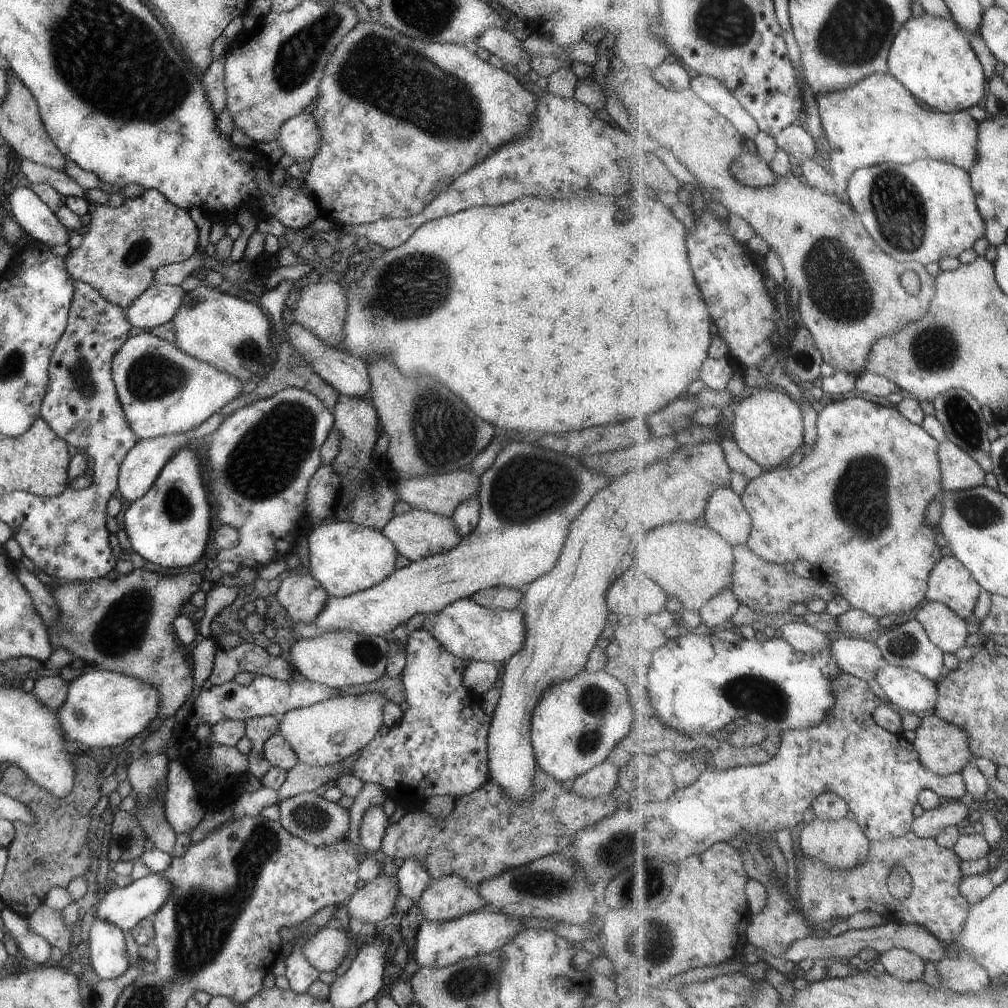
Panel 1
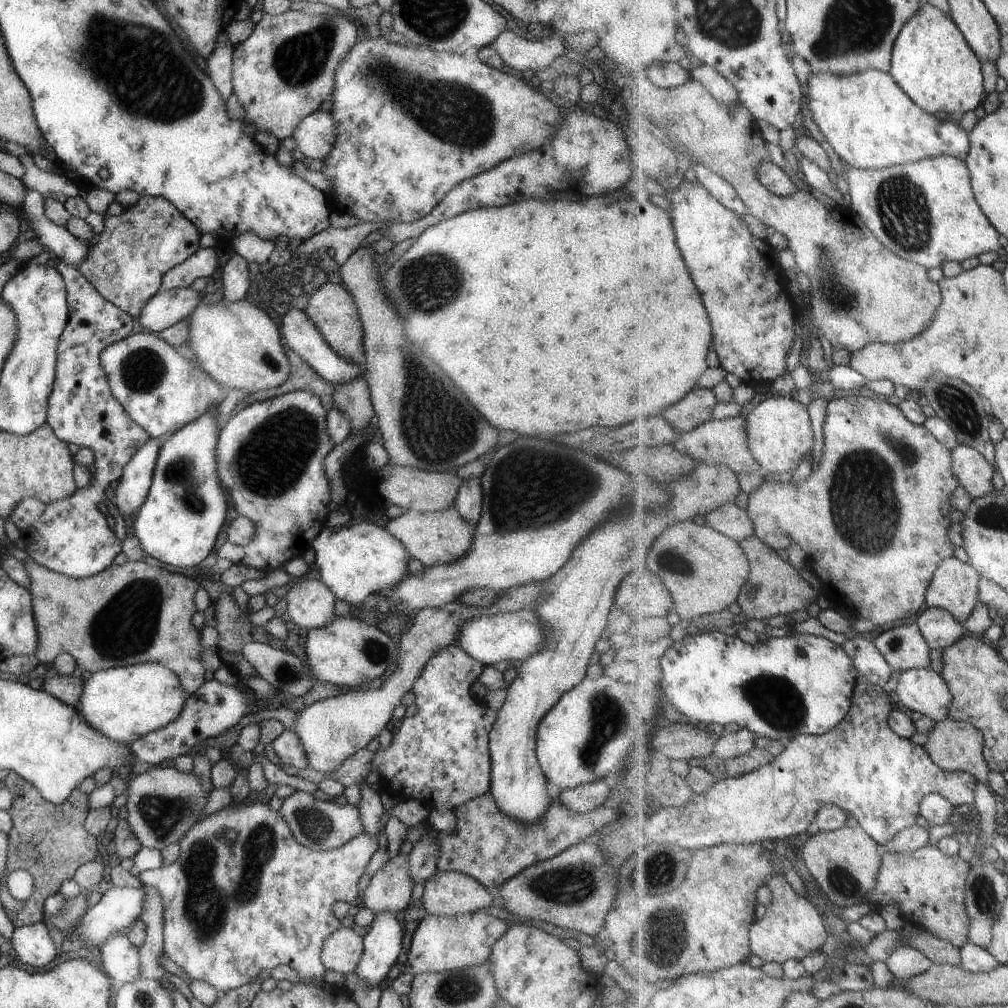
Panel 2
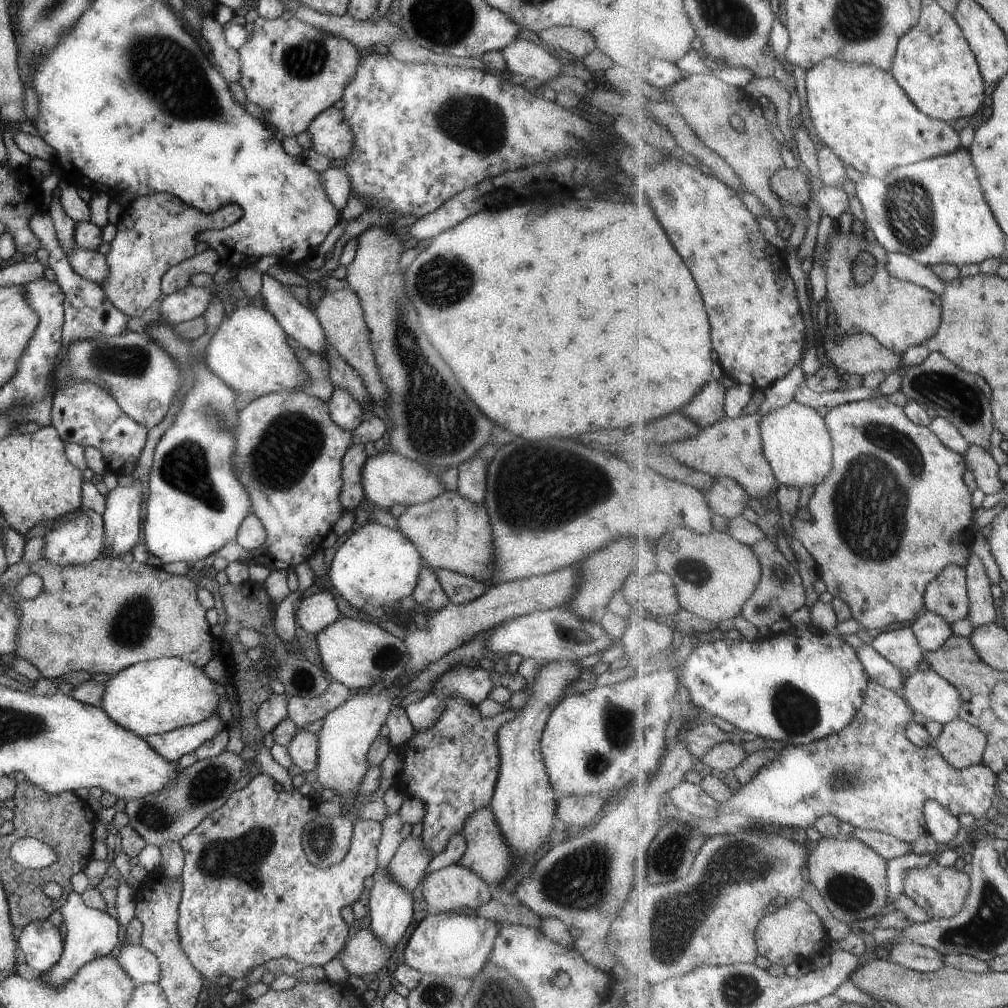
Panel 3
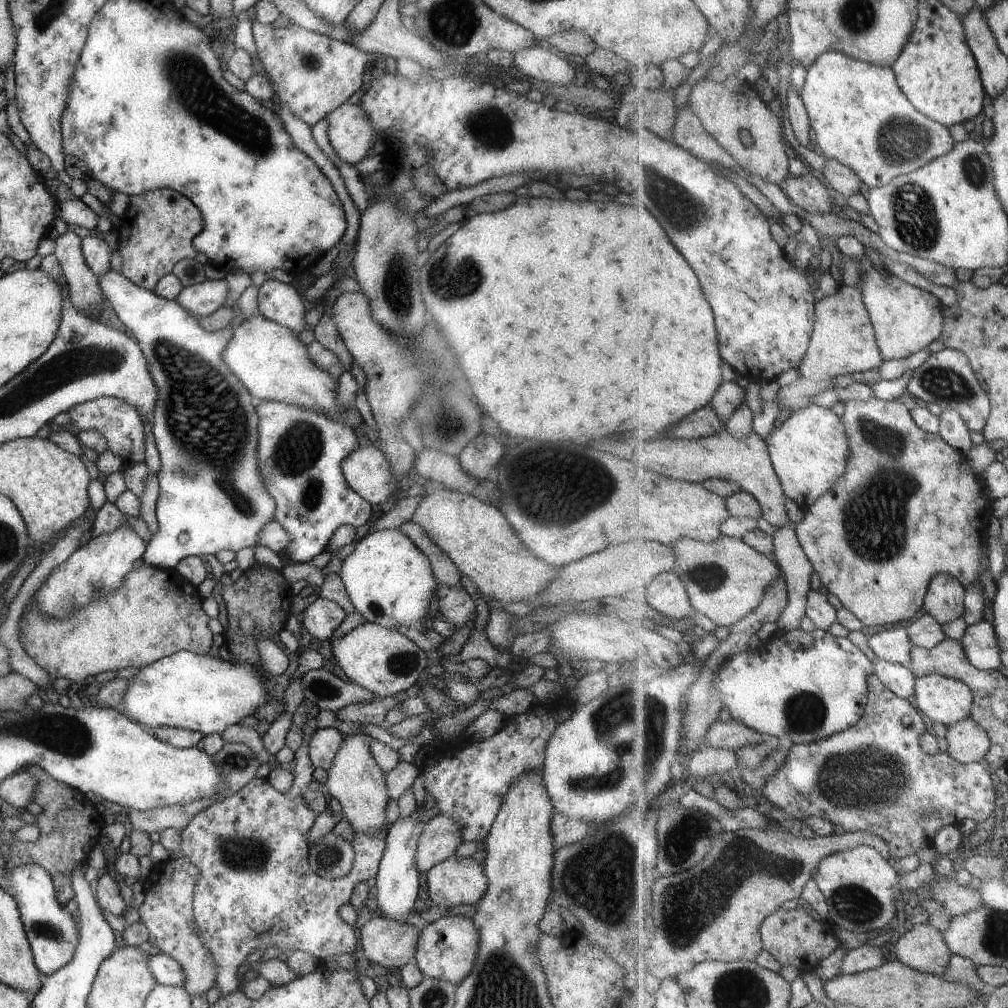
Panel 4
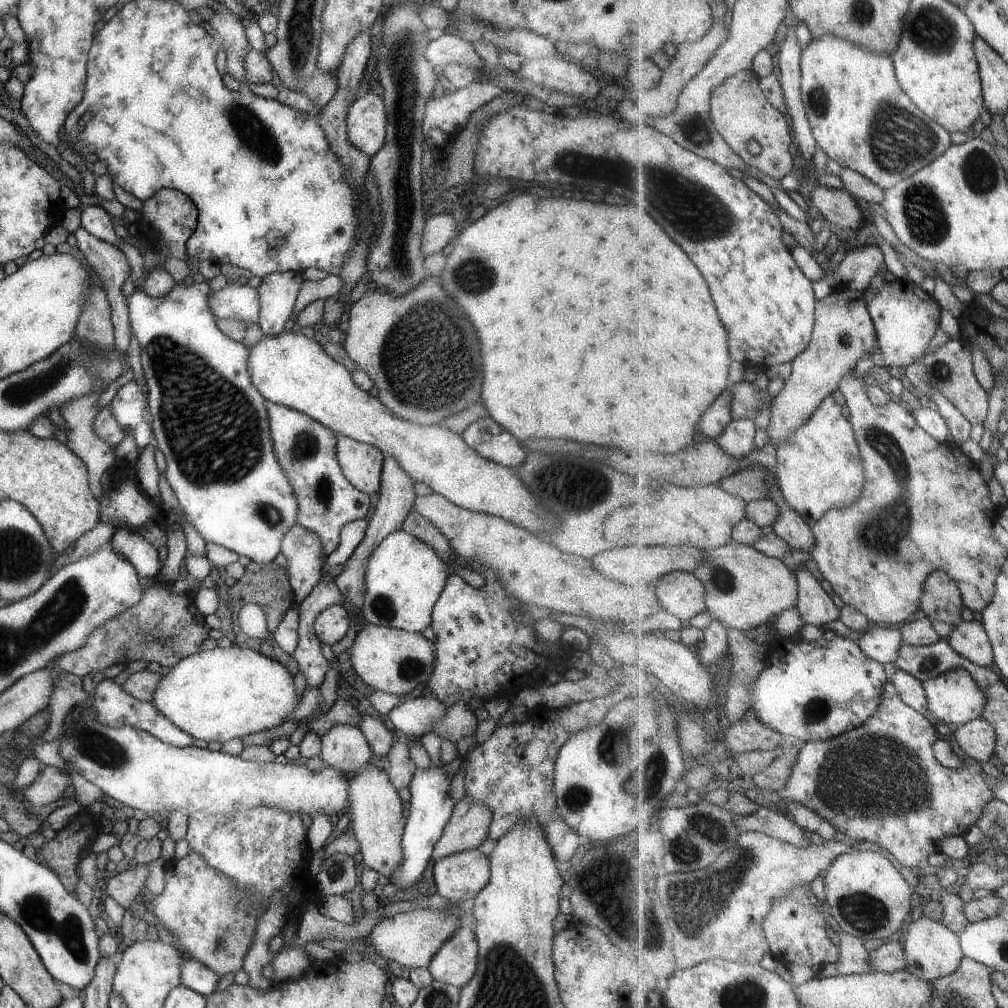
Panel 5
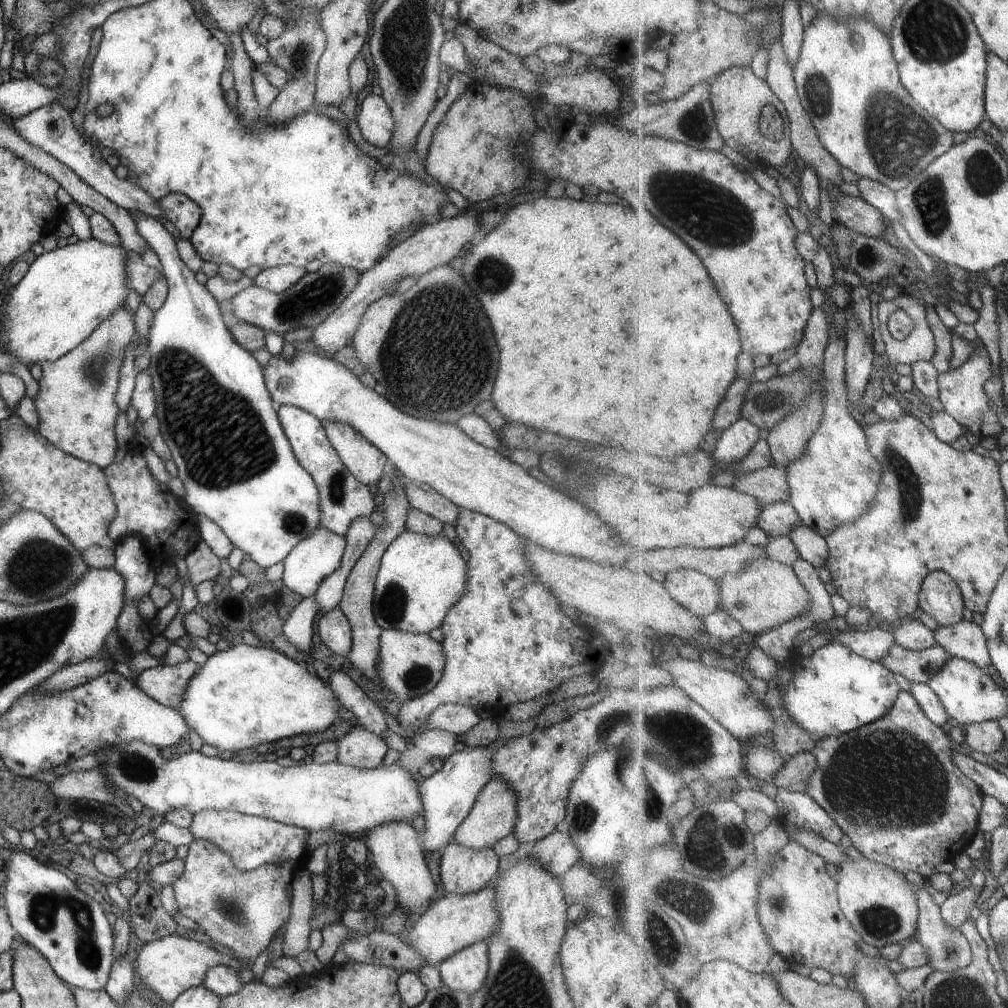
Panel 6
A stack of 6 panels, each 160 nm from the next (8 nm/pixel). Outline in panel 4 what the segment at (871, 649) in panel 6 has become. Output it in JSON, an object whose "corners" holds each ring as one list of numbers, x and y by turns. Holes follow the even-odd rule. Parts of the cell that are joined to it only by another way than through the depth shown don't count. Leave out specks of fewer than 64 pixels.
{"corners":[[897,626,886,629,867,637,868,646,874,654,884,661,899,663,909,667,912,664,912,638,905,628]]}

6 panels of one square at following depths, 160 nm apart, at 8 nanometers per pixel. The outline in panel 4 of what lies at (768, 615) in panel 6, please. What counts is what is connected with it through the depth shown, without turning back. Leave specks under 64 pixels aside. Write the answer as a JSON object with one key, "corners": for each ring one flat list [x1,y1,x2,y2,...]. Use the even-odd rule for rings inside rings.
{"corners":[[722,536,712,543,684,538,675,550,680,568,677,574,687,587,694,612,703,614,718,626,731,628,755,612,782,575,773,557,755,550,740,538]]}

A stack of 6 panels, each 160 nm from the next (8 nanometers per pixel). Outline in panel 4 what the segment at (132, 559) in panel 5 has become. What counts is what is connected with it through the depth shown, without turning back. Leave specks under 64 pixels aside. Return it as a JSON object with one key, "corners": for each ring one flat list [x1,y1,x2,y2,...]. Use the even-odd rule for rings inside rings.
{"corners":[[111,268,99,272,99,275,94,275,97,284,111,304,114,315,134,336,157,391,150,431,160,458,160,469,156,474,159,487,155,507,158,528,146,542,142,562,158,569,173,570,179,560,191,555,203,558,205,554,214,555,217,551,230,550,235,553,241,548,249,548,253,550,257,564,281,570,284,564,279,560,278,553,265,545,258,545,263,525,274,520,276,506,255,464,258,414,251,405,252,396,229,370,222,357,232,337,231,327,209,332,202,329,196,316,188,313,175,299,166,299,153,291,139,288]]}

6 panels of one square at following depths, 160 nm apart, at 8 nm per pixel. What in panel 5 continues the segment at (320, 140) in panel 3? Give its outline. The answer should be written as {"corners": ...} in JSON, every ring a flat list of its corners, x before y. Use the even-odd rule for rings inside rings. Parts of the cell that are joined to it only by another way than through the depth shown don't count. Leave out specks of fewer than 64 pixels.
{"corners":[[367,90,357,97,347,109,345,117,346,137,368,157,383,146,386,133,386,114,382,96]]}

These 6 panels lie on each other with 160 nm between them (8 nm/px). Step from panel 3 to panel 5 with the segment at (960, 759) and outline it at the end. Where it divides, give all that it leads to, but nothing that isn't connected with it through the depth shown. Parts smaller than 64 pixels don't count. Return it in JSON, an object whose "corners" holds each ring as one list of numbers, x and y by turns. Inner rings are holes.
{"corners":[[983,716,961,725,953,736,957,739,959,746,968,752,975,762,995,760,996,727]]}

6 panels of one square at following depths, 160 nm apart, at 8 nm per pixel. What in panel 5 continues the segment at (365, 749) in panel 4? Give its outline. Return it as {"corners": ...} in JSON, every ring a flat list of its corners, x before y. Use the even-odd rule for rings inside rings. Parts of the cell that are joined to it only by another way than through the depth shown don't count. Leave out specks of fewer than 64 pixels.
{"corners":[[368,764,350,773,348,780,348,807,351,821,349,831,354,835,365,867,389,878,402,861,400,838,406,818,401,815,403,804,391,786,386,772]]}

